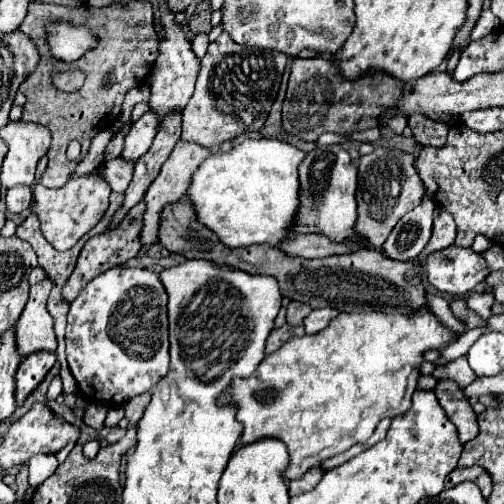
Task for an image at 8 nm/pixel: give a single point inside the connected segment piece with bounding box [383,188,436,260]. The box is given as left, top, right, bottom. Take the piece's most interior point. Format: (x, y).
(408, 238)

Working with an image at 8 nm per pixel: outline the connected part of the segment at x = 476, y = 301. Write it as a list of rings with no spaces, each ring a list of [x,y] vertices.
[[[483,292],[483,294],[473,294],[469,300],[467,300],[467,306],[471,310],[475,310],[481,318],[489,318],[491,314],[491,306],[493,306],[493,296],[489,292]]]

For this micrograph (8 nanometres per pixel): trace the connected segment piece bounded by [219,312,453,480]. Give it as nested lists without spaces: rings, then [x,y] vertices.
[[[341,312],[321,334],[289,338],[281,350],[263,358],[259,368],[247,378],[233,378],[227,392],[221,394],[219,406],[235,406],[237,420],[245,426],[239,446],[253,444],[261,438],[277,438],[289,450],[289,466],[283,472],[285,480],[301,478],[309,468],[323,460],[349,450],[353,444],[365,442],[379,420],[405,414],[411,406],[411,396],[417,390],[419,364],[425,350],[441,350],[453,334],[431,312],[423,316],[399,314],[345,314]]]

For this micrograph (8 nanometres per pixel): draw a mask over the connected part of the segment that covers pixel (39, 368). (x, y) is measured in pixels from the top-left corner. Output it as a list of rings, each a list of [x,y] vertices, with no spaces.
[[[31,354],[19,364],[15,376],[15,402],[21,406],[25,398],[43,382],[47,372],[55,364],[55,354]]]

